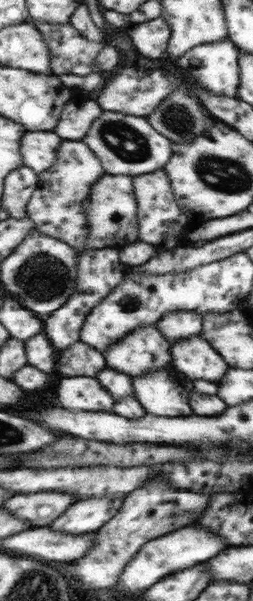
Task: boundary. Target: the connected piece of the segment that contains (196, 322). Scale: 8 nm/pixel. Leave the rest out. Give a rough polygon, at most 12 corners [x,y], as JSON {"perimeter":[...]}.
{"perimeter":[[174,311],[156,325],[171,342],[203,335],[204,319]]}

